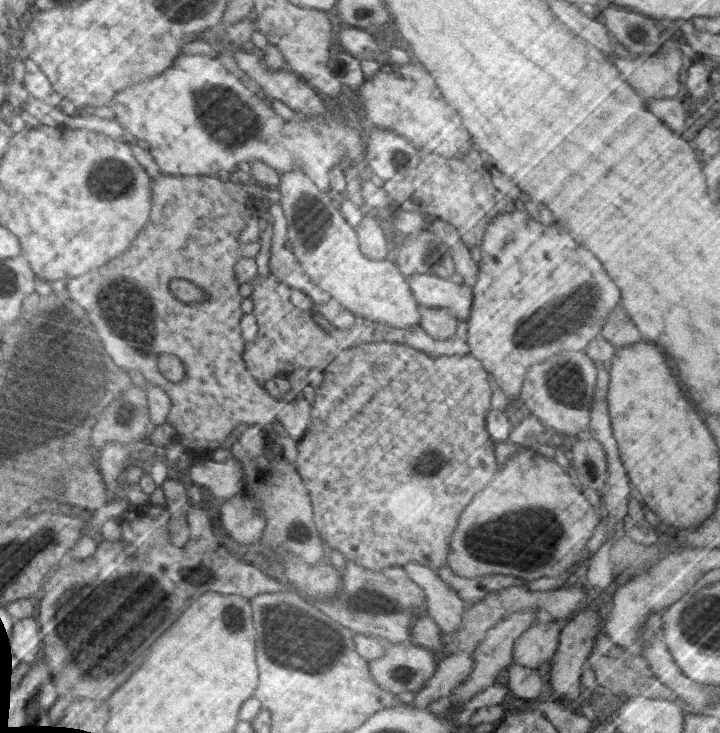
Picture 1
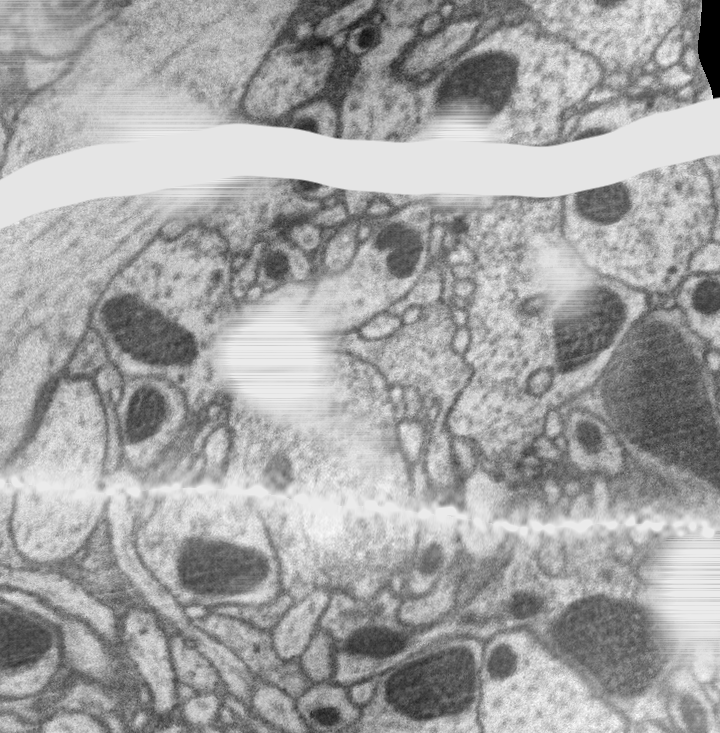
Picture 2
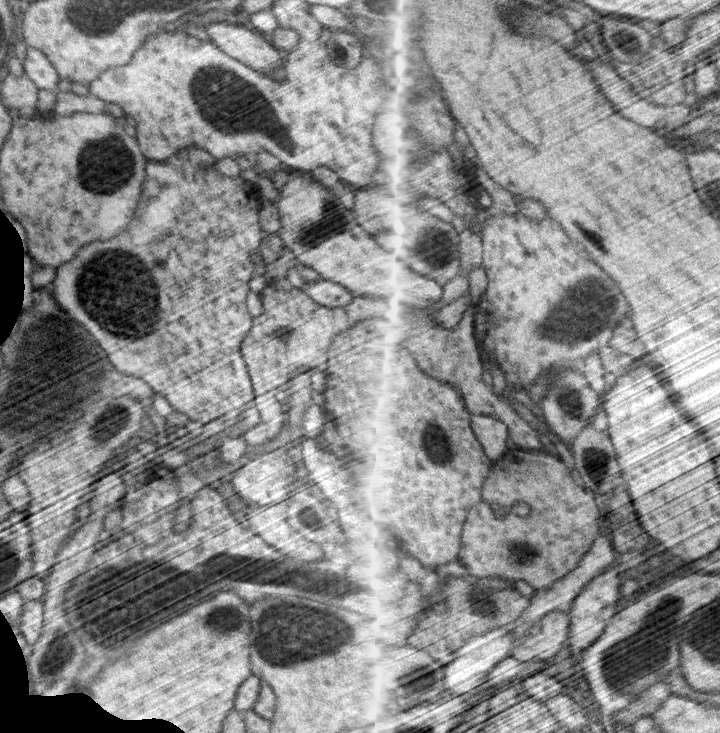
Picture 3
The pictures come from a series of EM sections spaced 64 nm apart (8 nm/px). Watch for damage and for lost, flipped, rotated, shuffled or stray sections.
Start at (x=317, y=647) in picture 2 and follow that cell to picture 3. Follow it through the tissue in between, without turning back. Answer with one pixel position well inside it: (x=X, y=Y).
(x=395, y=622)

